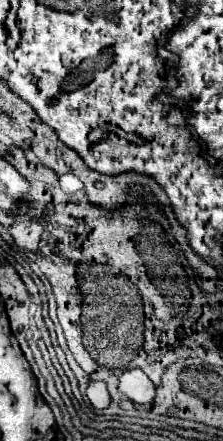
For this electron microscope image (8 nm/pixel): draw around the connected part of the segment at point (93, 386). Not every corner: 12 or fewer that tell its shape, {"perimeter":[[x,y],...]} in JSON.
{"perimeter":[[90,381],[86,395],[96,411],[112,403],[104,381]]}

